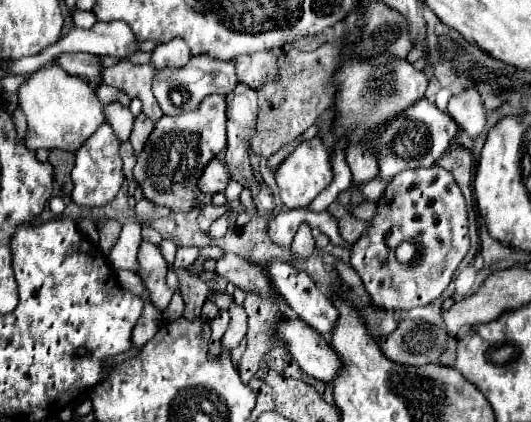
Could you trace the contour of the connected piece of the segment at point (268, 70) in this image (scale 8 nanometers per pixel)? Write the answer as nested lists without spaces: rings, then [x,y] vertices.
[[[271,50],[257,52],[253,56],[239,56],[235,62],[239,80],[255,92],[267,82],[277,80],[277,54]]]

